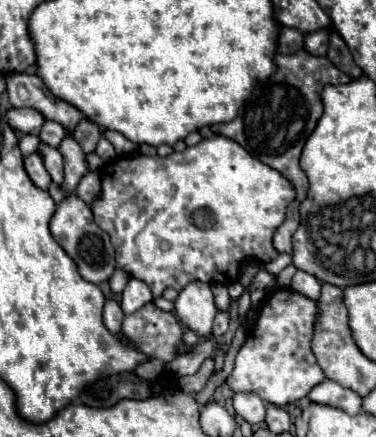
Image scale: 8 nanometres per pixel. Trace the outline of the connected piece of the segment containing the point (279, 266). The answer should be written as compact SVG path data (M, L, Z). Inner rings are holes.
M279 254L273 262L265 264L265 270L269 270L271 274L279 274L285 266L289 266L293 262L293 256L291 254Z

